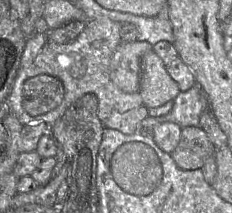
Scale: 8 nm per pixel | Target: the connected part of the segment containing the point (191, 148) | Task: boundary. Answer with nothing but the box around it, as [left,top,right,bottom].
[170,126,216,170]

